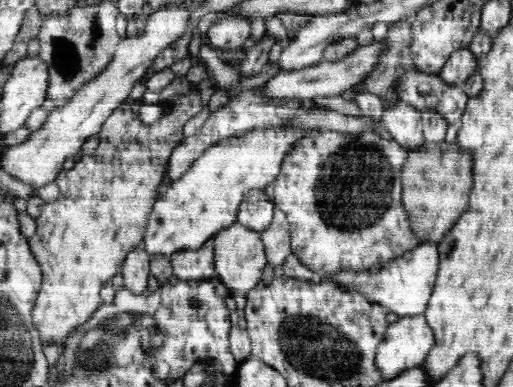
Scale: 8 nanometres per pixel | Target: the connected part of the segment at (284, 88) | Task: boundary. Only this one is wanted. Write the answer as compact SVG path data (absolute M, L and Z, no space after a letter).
M385 39L381 42L369 44L369 46L358 45L357 49L341 58L341 60L333 62L323 60L307 68L280 72L260 87L260 94L267 99L299 99L308 103L315 96L329 98L329 96L342 94L348 88L352 88L355 84L359 84L366 79L375 70L375 62L379 60L381 51L384 50L385 46Z

